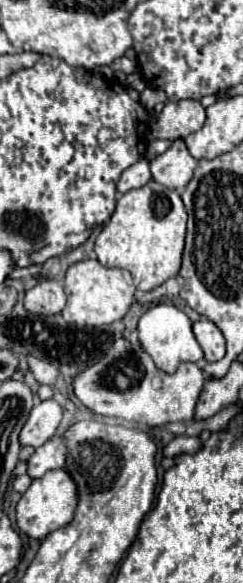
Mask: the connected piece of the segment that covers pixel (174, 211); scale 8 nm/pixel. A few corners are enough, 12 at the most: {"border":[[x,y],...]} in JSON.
{"border":[[150,180],[118,198],[102,266],[154,290],[182,264],[186,210]]}

